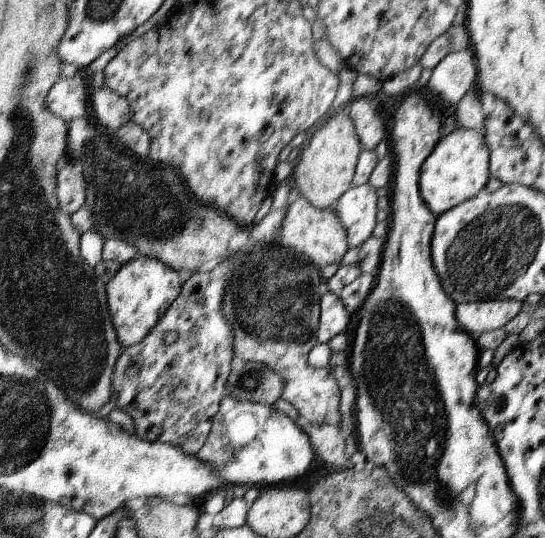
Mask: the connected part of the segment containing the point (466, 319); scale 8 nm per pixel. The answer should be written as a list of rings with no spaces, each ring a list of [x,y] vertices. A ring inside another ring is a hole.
[[[496,299],[491,301],[476,301],[467,303],[457,303],[458,322],[462,322],[462,328],[470,331],[473,337],[480,336],[481,333],[501,329],[505,327],[519,312],[522,302],[516,299]]]

